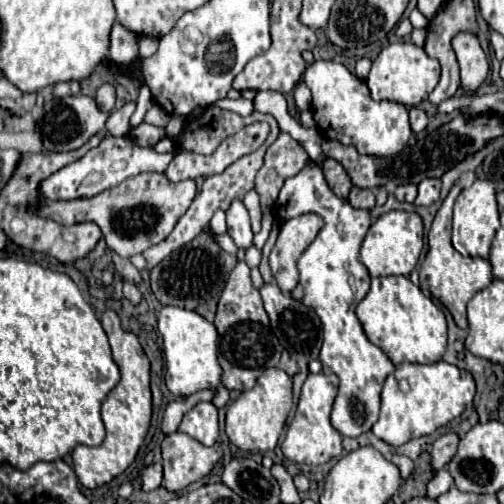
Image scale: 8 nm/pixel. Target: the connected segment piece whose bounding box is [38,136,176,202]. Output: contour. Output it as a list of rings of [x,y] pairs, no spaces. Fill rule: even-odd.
[[[106,136],[96,148],[88,150],[84,158],[64,166],[62,170],[44,178],[38,186],[38,190],[48,202],[90,198],[106,188],[118,186],[122,180],[126,180],[130,176],[136,176],[142,172],[166,172],[168,164],[174,160],[174,156],[176,156],[176,152],[158,153],[154,152],[152,148],[138,148],[136,144],[132,144],[132,140],[128,136],[122,136],[122,138]]]

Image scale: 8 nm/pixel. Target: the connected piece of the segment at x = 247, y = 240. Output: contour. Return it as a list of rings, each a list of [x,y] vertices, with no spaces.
[[[234,200],[230,208],[226,210],[226,222],[228,222],[228,234],[236,242],[238,248],[250,248],[252,246],[252,228],[250,228],[250,216],[244,208],[242,200]]]

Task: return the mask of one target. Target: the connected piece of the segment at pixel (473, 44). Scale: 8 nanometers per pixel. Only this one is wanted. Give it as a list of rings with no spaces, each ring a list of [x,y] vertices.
[[[458,34],[452,40],[452,46],[454,46],[458,64],[460,64],[462,90],[476,92],[484,84],[484,80],[490,72],[488,58],[486,58],[484,50],[480,48],[478,38],[474,34]]]

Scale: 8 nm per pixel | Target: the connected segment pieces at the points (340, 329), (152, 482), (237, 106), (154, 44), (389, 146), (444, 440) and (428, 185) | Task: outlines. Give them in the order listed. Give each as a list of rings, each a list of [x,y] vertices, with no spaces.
[[[306,166],[304,172],[290,176],[282,186],[274,208],[278,220],[288,220],[306,212],[318,214],[324,220],[324,228],[298,260],[300,284],[304,286],[302,302],[316,310],[324,326],[324,342],[320,350],[322,372],[336,374],[340,378],[338,396],[332,408],[332,426],[342,436],[354,438],[368,432],[376,424],[380,412],[380,390],[386,376],[394,370],[390,358],[368,340],[360,320],[354,314],[354,308],[370,288],[370,274],[360,262],[360,246],[370,228],[370,214],[368,210],[358,210],[342,202],[330,190],[322,168],[318,166]]]
[[[152,464],[142,474],[142,488],[156,490],[162,484],[162,464]]]
[[[224,98],[224,100],[218,100],[216,104],[218,104],[220,108],[224,108],[224,110],[230,110],[230,112],[236,112],[236,114],[242,114],[242,116],[248,116],[248,114],[254,112],[252,102],[246,100],[246,98],[238,98],[238,100],[228,100],[228,98]]]
[[[148,36],[140,38],[140,56],[142,58],[152,56],[156,52],[156,48],[158,48],[158,40],[156,38],[148,38]]]
[[[316,60],[314,64],[310,64],[304,72],[304,82],[312,92],[312,114],[314,120],[318,122],[316,128],[332,140],[338,140],[342,144],[352,144],[358,148],[360,154],[372,154],[372,156],[392,156],[398,154],[408,138],[412,136],[410,130],[410,122],[408,122],[408,108],[400,102],[388,102],[388,100],[372,100],[370,98],[370,90],[366,86],[364,80],[360,80],[358,76],[354,76],[344,64],[332,62],[332,60]]]
[[[446,432],[442,434],[434,444],[432,444],[432,468],[434,470],[440,470],[444,468],[452,456],[456,454],[456,448],[458,448],[458,434],[456,432]]]
[[[428,178],[428,180],[422,180],[418,184],[418,196],[414,200],[414,204],[422,204],[422,206],[428,206],[432,202],[436,202],[440,198],[440,180],[438,178]]]

